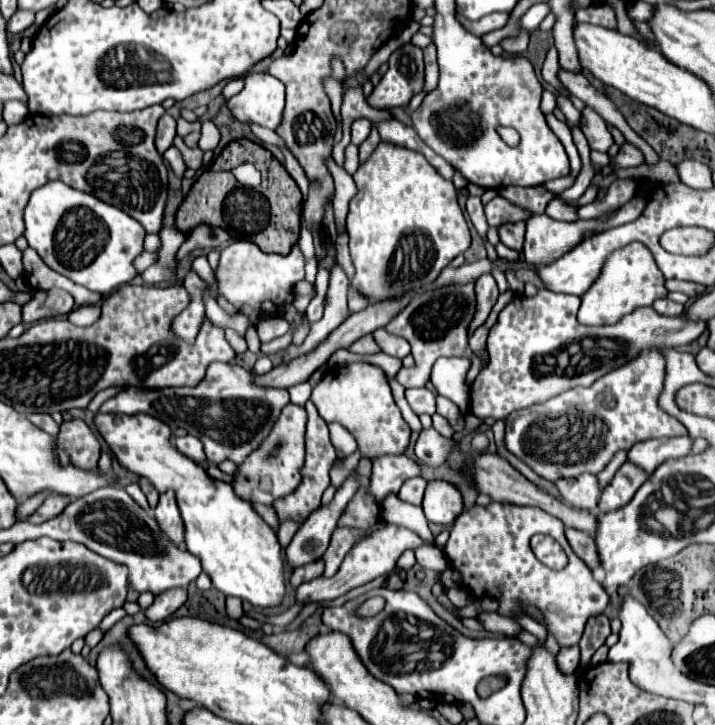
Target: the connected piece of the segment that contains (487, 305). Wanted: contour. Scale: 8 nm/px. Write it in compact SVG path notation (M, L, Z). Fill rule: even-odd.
M491 275L479 277L475 283L475 293L477 293L477 317L473 317L473 325L469 325L469 335L473 335L473 331L485 323L487 315L491 313L491 307L499 297L495 279Z

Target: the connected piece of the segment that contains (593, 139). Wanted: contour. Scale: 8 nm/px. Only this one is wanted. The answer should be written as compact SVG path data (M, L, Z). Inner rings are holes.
M591 107L583 109L583 125L581 125L589 147L595 151L607 151L613 145L613 137L607 131L607 123L603 117L599 117Z

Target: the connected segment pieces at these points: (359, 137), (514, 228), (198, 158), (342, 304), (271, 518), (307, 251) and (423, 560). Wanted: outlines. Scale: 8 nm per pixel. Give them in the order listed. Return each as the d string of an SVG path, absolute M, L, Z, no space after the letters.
M369 119L353 121L353 125L351 125L351 143L361 145L367 139L369 131L371 131L371 121Z
M505 223L499 227L499 237L501 243L507 245L509 249L521 251L523 249L523 241L525 241L525 223Z
M179 135L175 136L173 145L183 153L183 159L185 159L185 163L187 163L189 169L193 169L193 171L201 169L201 165L203 165L203 151L199 147L195 147L195 149L187 147Z
M335 263L333 271L331 271L329 289L327 289L327 305L325 305L323 319L311 325L311 331L309 331L307 339L301 345L289 345L285 349L283 363L293 361L295 357L301 357L305 353L311 353L321 341L325 341L325 337L329 337L329 333L333 329L337 329L337 325L341 325L341 321L345 321L345 317L349 317L349 311L347 311L347 285L349 285L349 281L347 281L343 269Z
M251 505L259 515L261 515L261 519L269 525L269 527L277 527L277 515L275 515L275 511L273 511L273 507L265 507L265 505Z
M303 212L301 213L301 229L298 245L305 257L306 262L309 261L311 258L316 257L313 236L311 233L309 233L308 229L305 227Z
M421 547L415 551L415 559L417 565L429 571L445 571L449 567L449 561L439 547Z

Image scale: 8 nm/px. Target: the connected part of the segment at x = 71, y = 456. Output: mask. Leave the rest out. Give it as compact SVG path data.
M71 419L61 423L55 437L55 453L61 465L73 461L73 465L81 469L95 469L99 461L99 443L95 433L81 419Z

